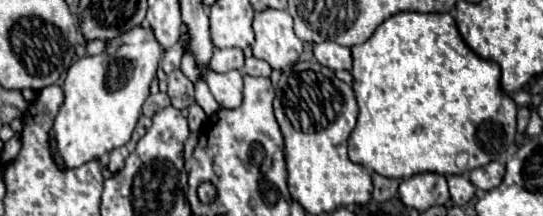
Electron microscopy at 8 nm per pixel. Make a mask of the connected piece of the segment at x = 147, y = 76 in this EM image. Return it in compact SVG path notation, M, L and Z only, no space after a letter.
M143 26L129 30L107 44L109 48L105 54L79 58L67 70L63 84L65 102L53 122L57 152L63 158L65 168L77 168L129 142L163 52L153 38L153 32Z

